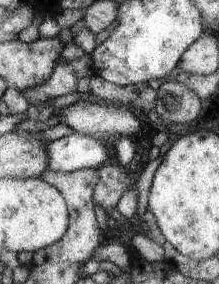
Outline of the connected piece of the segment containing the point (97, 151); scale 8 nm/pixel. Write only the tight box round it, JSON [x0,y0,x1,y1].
[46,131,110,173]

